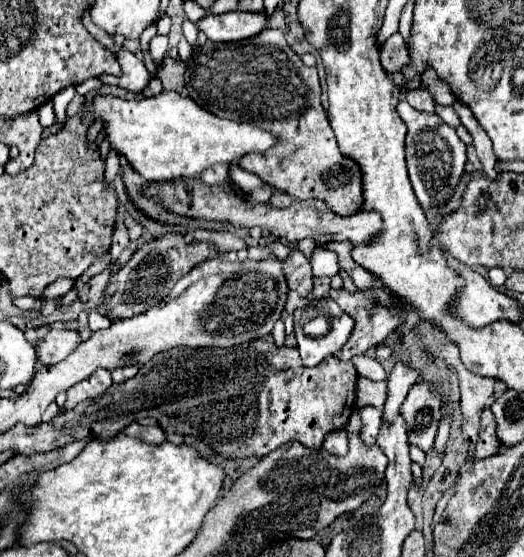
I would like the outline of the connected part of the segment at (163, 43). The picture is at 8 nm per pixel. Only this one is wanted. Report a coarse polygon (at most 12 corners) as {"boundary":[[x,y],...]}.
{"boundary":[[155,36],[149,50],[159,68],[167,54],[167,36]]}

